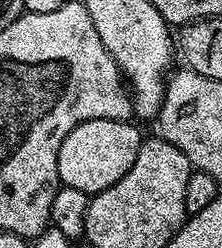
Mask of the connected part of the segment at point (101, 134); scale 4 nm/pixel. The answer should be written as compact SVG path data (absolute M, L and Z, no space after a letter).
M89 120L76 126L76 130L72 130L72 134L68 134L60 146L59 181L65 187L84 190L88 194L116 186L116 182L120 182L120 178L132 170L132 162L136 162L136 154L140 154L144 136L138 133L137 126L137 123L130 120Z

